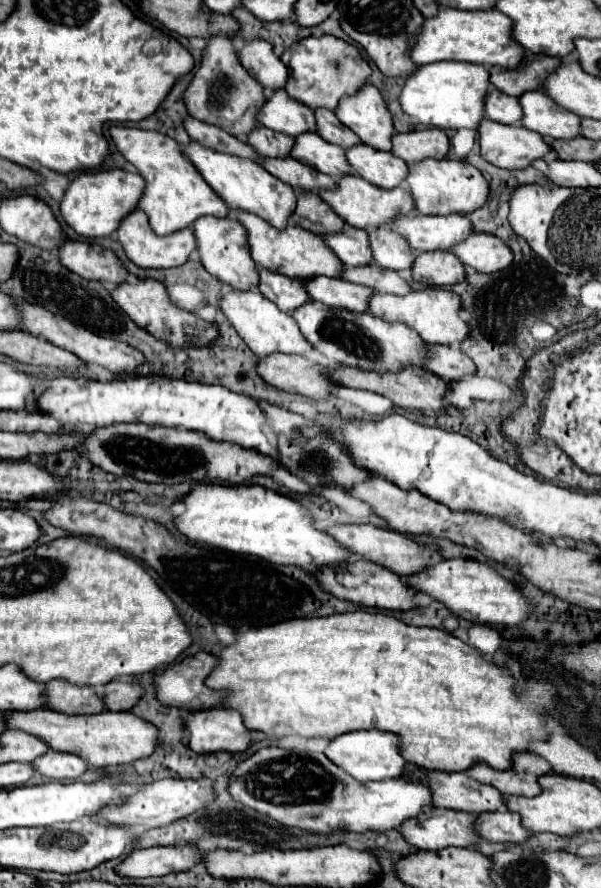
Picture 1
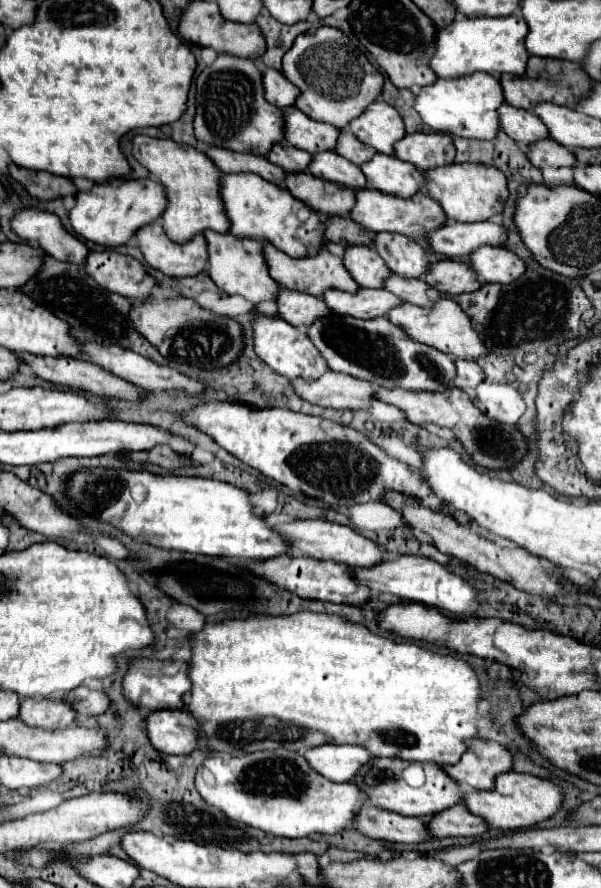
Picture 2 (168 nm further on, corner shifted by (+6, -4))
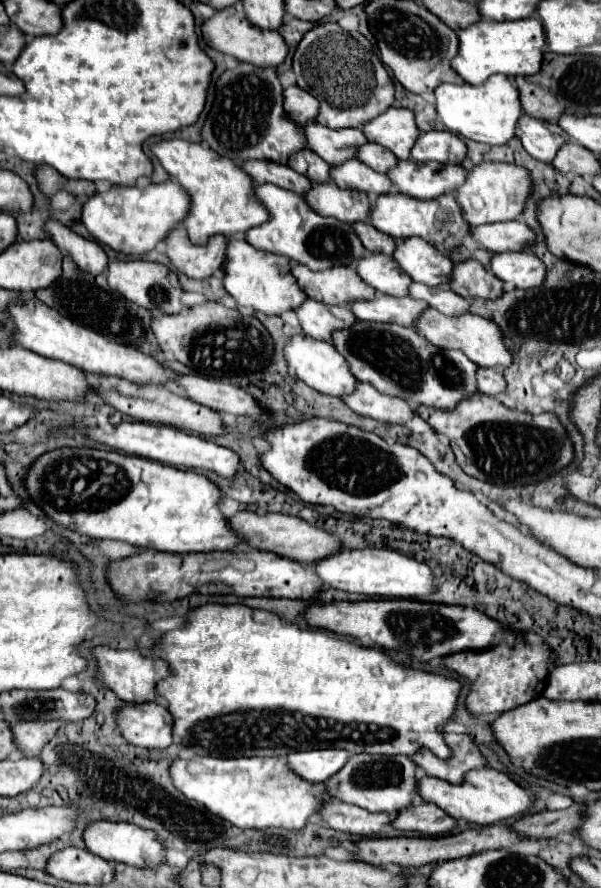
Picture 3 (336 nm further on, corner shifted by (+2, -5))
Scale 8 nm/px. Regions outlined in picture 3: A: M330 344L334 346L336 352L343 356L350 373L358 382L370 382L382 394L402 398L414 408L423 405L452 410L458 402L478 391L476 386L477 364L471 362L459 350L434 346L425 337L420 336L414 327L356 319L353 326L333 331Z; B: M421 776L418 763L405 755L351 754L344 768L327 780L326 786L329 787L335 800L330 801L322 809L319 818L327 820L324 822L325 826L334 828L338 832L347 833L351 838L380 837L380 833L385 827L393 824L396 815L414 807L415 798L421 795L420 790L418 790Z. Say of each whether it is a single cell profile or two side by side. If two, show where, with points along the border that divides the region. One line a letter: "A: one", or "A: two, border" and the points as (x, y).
A: one
B: two, border (335, 800), (339, 799), (347, 803), (353, 803), (373, 812), (385, 812), (393, 817)

